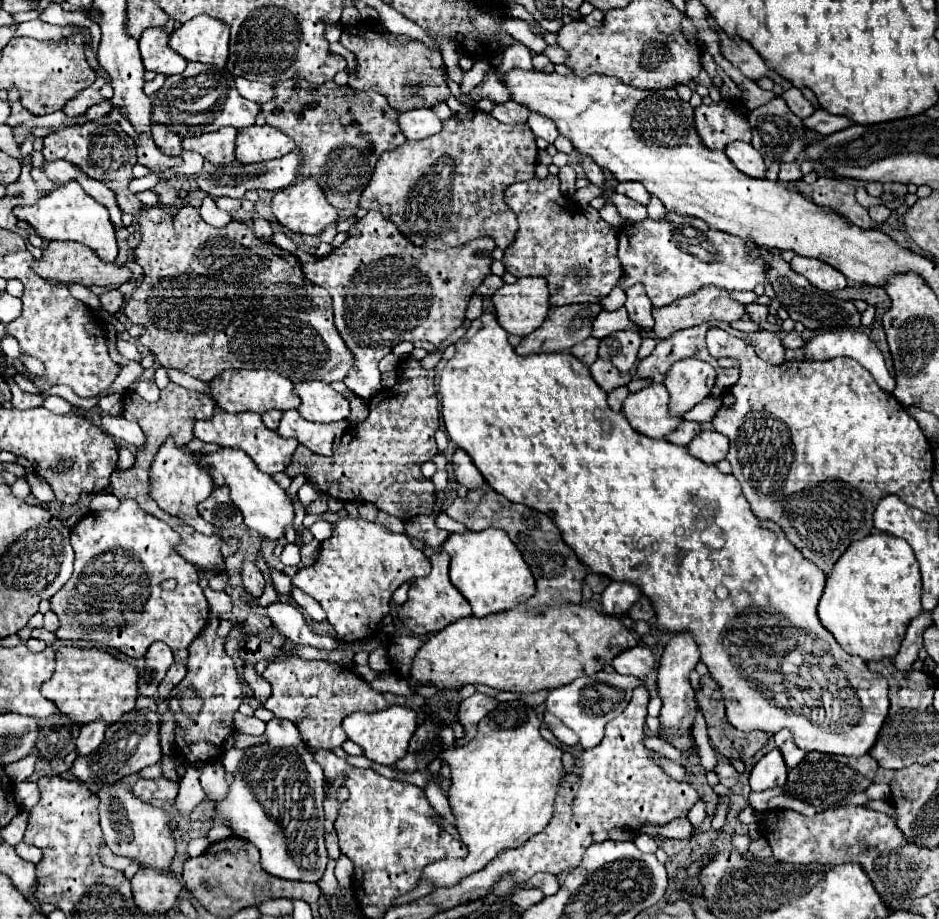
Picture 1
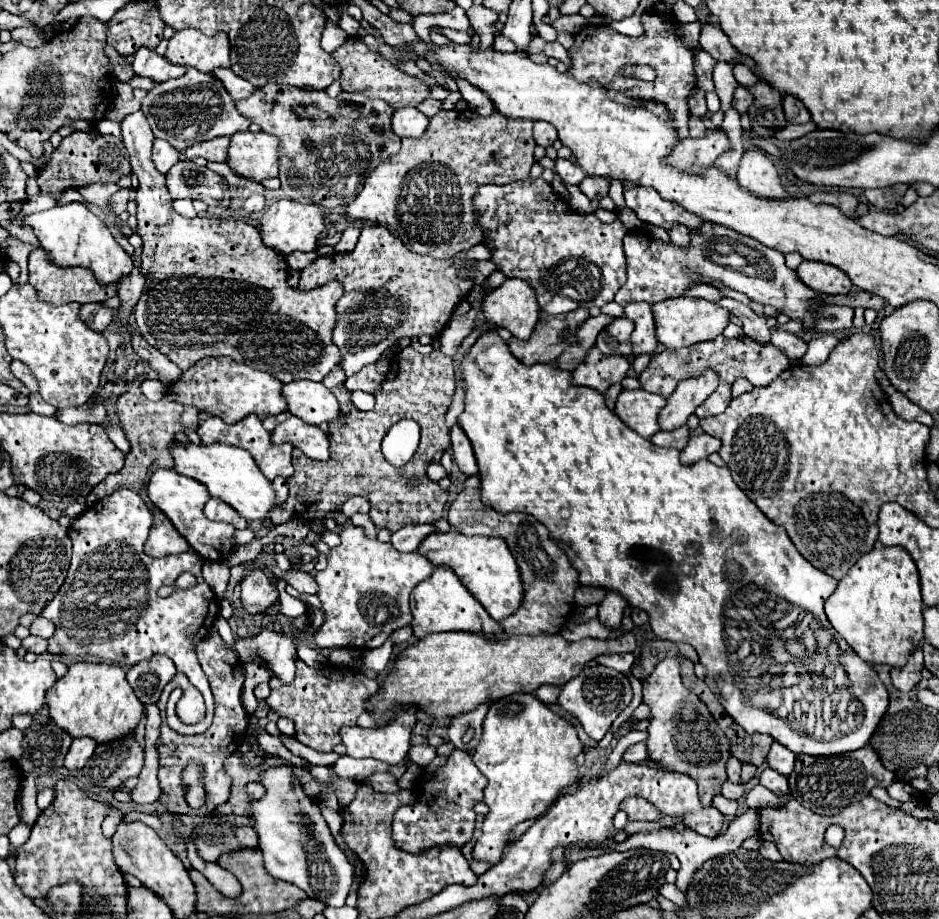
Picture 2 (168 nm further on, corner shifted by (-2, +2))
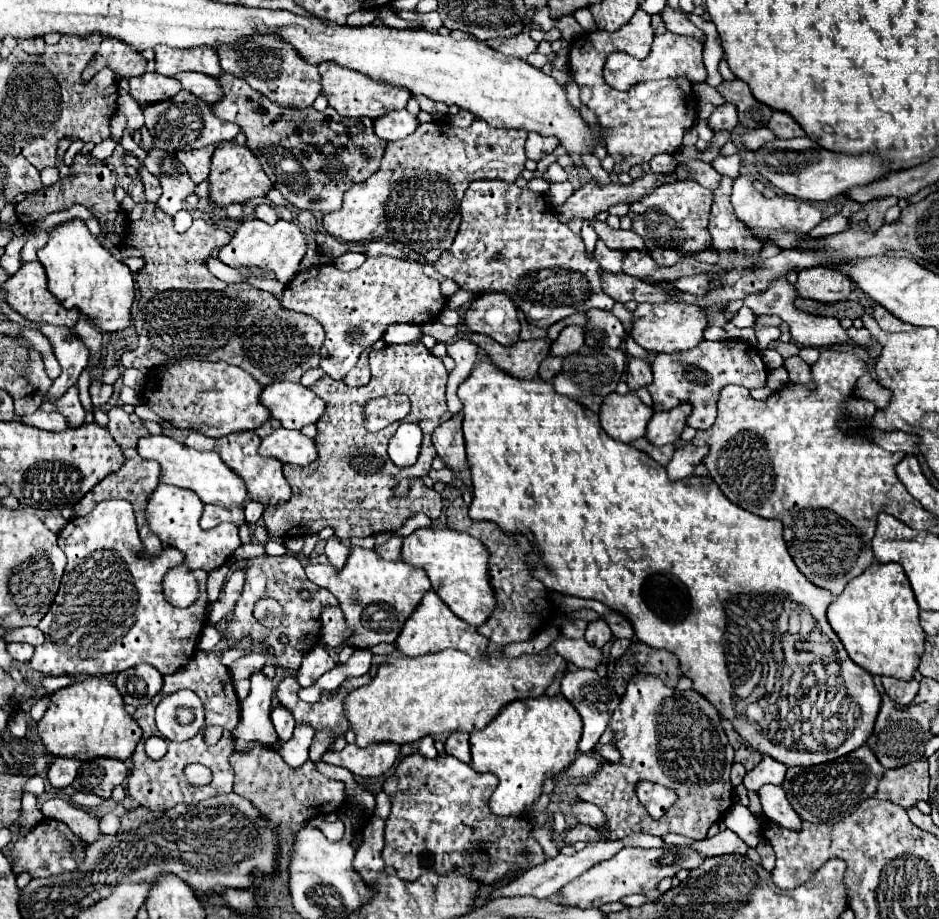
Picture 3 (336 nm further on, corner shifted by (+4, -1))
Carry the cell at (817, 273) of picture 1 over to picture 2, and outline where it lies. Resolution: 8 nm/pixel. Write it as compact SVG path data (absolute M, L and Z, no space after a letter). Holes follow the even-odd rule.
M801 261L797 275L807 287L819 293L849 293L853 285L841 269L817 261Z

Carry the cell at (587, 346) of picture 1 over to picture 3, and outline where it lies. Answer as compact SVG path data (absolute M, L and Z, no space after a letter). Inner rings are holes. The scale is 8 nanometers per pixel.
M547 356L547 358L541 362L537 376L539 376L541 380L551 380L559 370L561 370L561 358L557 358L557 356Z

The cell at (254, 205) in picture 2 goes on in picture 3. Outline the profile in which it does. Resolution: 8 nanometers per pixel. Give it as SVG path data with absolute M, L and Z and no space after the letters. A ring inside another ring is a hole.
M259 204L259 206L257 206L255 216L257 216L259 220L265 220L267 224L275 224L275 222L279 220L279 216L275 214L275 210L273 210L271 206L265 206L265 204Z

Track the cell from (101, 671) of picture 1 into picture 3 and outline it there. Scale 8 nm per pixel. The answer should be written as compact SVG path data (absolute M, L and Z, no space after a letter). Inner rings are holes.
M87 678L51 694L51 704L37 722L37 734L51 756L91 760L127 760L141 740L141 728L123 708L123 696L107 678Z

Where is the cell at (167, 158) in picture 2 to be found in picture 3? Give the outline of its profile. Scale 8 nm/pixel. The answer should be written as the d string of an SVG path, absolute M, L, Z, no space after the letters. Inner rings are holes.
M145 168L139 170L139 176L141 176L143 184L145 184L145 200L147 200L147 202L157 202L159 196L161 196L159 180L157 180L153 174L149 174Z

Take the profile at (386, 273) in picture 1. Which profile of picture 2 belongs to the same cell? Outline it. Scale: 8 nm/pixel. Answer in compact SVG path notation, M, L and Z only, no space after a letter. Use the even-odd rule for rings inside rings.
M365 225L351 253L333 253L307 265L301 271L299 289L309 291L331 279L343 283L345 293L337 301L333 343L343 357L341 369L351 377L365 365L379 361L379 357L403 337L439 337L455 307L467 299L475 285L471 277L461 277L461 271L473 263L471 259L455 263L453 259L439 261L413 253L387 227Z

